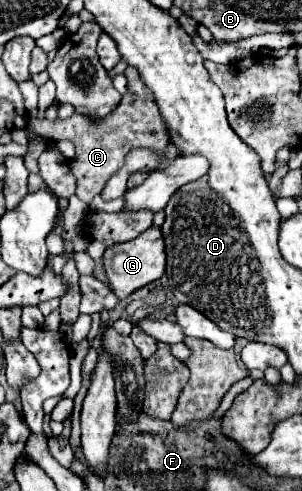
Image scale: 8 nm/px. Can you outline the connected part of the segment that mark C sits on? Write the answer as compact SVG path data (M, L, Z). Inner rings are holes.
M128 66L124 74L128 78L128 92L122 96L116 110L112 110L104 118L90 118L82 114L74 114L68 120L30 118L30 128L42 138L44 134L48 134L52 138L70 140L76 146L76 156L72 158L72 168L76 168L76 176L80 176L80 188L76 190L76 196L86 204L90 204L92 196L102 192L108 178L124 166L124 158L128 152L136 148L164 152L168 146L164 124L160 124L160 114L156 112L156 104L152 104L152 96L148 96L148 88L144 88L138 72L132 66Z

